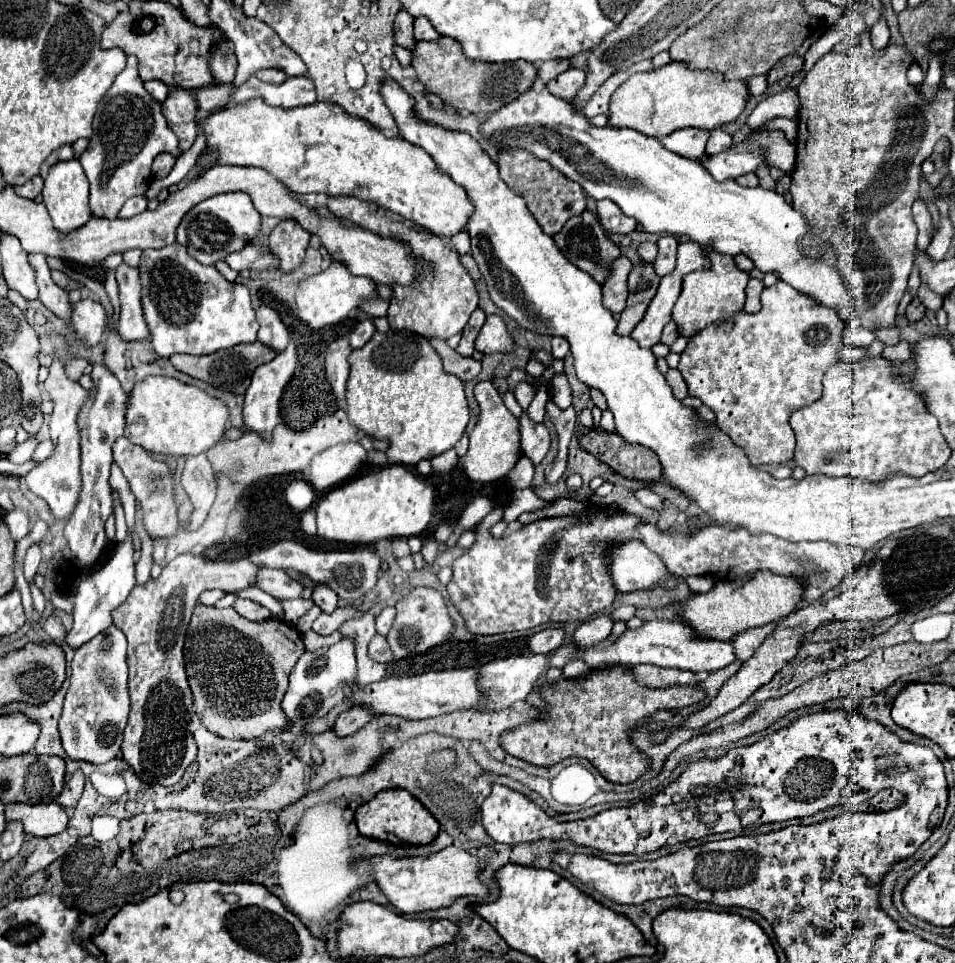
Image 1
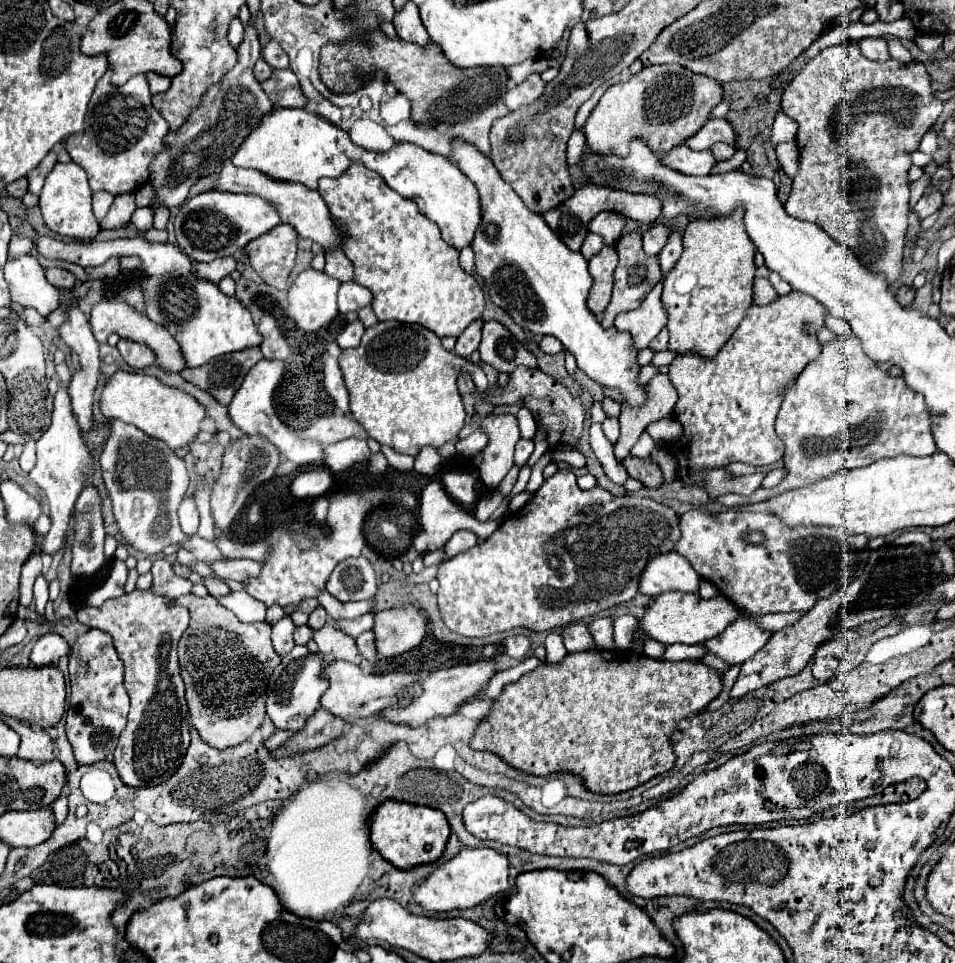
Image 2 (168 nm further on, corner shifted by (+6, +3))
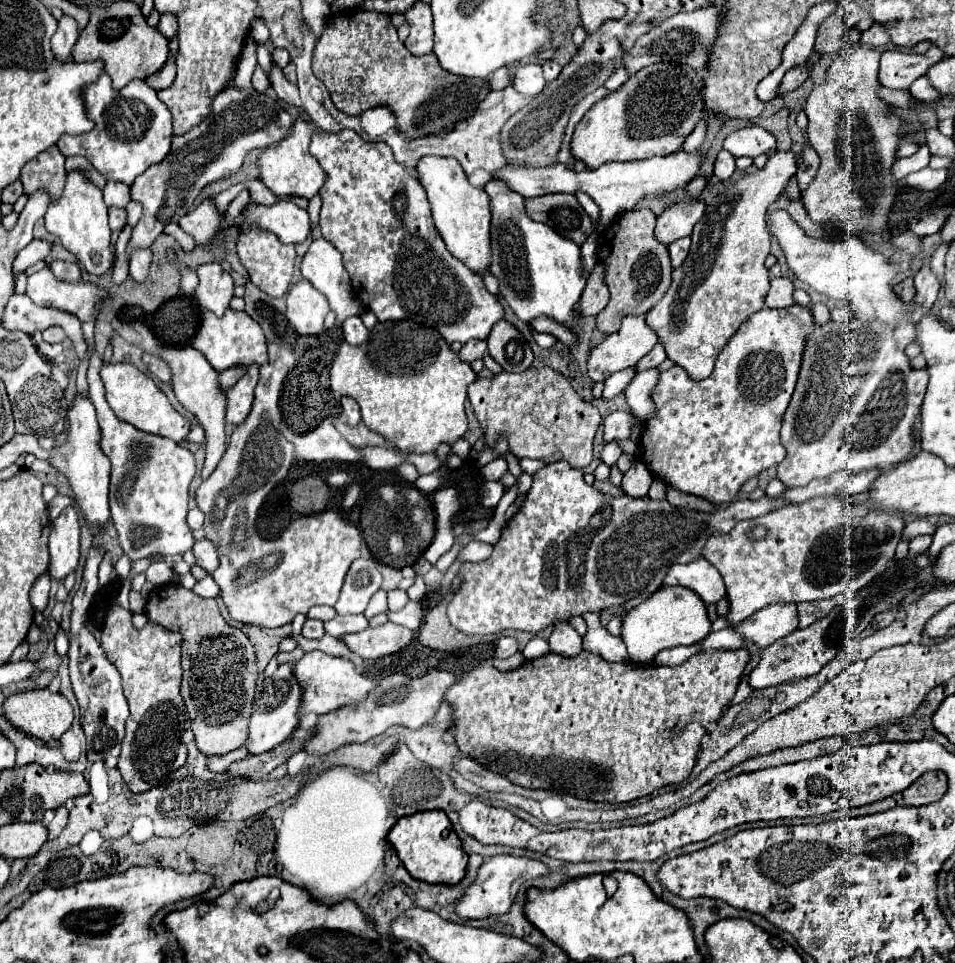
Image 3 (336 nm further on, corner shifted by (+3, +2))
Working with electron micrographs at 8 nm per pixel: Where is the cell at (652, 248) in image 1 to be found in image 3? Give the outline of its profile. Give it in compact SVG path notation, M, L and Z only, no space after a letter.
M681 200L665 208L665 212L657 218L655 238L659 242L671 244L683 236L693 232L693 226L703 218L705 204L701 200Z

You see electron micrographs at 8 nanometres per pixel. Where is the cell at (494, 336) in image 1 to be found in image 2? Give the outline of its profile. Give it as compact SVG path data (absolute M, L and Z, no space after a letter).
M486 321L482 327L480 359L502 373L512 373L518 367L538 367L536 357L498 321Z

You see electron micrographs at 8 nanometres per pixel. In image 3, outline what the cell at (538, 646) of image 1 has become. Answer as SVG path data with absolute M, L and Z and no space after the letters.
M499 636L493 658L509 658L509 656L513 656L517 652L519 652L519 644L517 644L515 638L511 638L511 636Z

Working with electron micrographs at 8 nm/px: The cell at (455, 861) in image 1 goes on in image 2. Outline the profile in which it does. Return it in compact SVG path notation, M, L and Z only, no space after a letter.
M460 849L450 861L434 869L426 879L412 887L412 901L424 911L452 911L480 905L488 897L508 891L508 859L492 849Z

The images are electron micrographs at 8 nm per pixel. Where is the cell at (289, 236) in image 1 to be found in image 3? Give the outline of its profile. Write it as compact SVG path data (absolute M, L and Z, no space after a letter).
M251 226L247 234L237 236L237 256L243 262L251 282L263 290L269 296L283 296L289 288L291 276L293 276L293 264L295 264L295 246L281 244L275 234L269 230L259 230L257 226Z

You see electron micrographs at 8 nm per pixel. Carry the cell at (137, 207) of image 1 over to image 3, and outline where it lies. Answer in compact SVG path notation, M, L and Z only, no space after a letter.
M109 208L109 226L113 232L121 230L125 226L125 220L127 220L127 214L123 208Z

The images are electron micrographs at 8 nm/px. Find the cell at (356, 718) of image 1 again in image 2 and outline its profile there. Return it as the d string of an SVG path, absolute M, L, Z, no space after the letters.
M318 709L308 719L304 729L294 733L294 737L286 745L282 745L280 749L276 749L272 753L276 757L284 757L284 755L292 755L292 753L300 753L300 751L310 751L310 749L322 747L328 741L340 737L344 727L346 727L346 723L340 717L334 717L326 709Z

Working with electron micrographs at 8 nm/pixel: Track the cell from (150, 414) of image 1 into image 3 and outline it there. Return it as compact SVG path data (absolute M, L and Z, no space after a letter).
M131 362L105 364L101 368L101 380L105 384L105 398L119 420L123 420L147 434L159 434L159 436L171 438L175 442L185 440L185 436L189 432L189 422L171 406L171 402L159 390L159 386L147 374L143 374L137 366L133 366Z

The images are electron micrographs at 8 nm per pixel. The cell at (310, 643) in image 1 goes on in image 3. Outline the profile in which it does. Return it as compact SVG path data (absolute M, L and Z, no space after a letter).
M321 650L305 652L303 658L297 660L293 670L303 688L303 710L299 710L299 718L303 718L309 712L327 714L345 704L359 704L367 696L367 692L377 686L375 680L359 674L353 662L349 662L347 658L335 658Z

